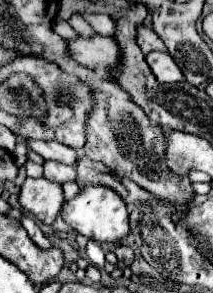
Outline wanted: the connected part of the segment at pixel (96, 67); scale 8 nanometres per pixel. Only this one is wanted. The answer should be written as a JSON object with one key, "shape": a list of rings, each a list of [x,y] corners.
{"shape":[[[95,33],[91,37],[77,35],[73,39],[67,39],[67,49],[77,63],[93,71],[109,71],[119,59],[117,41],[101,33]]]}

